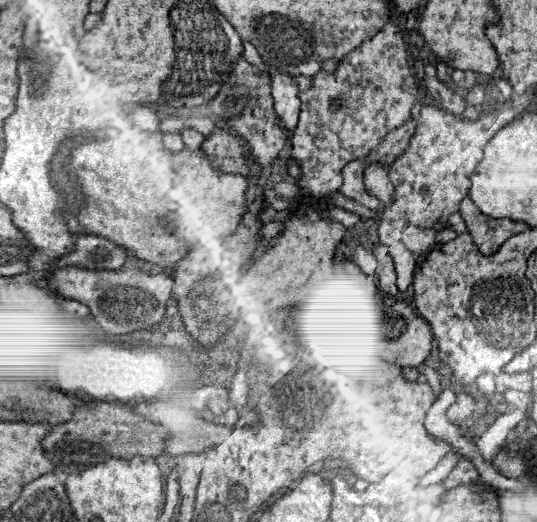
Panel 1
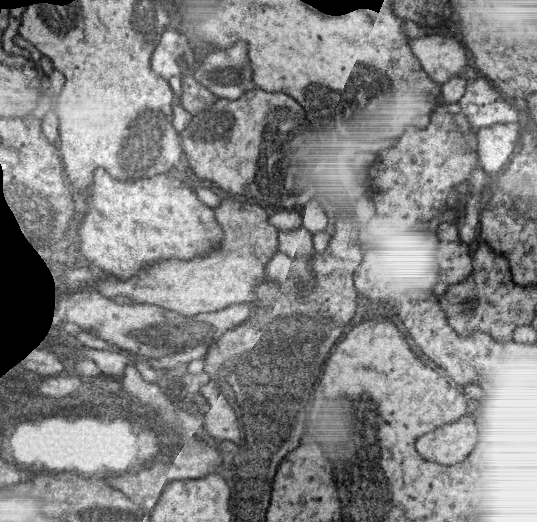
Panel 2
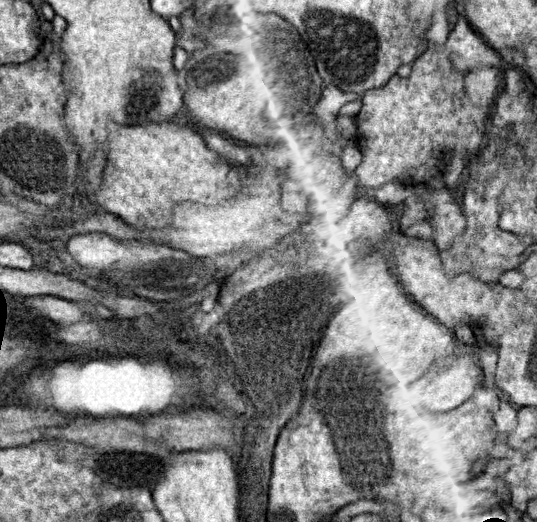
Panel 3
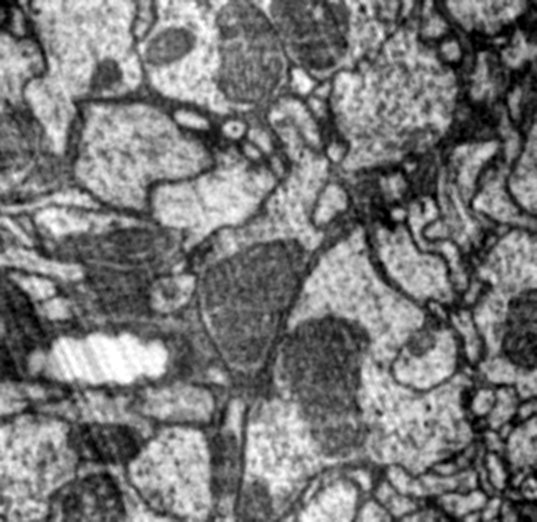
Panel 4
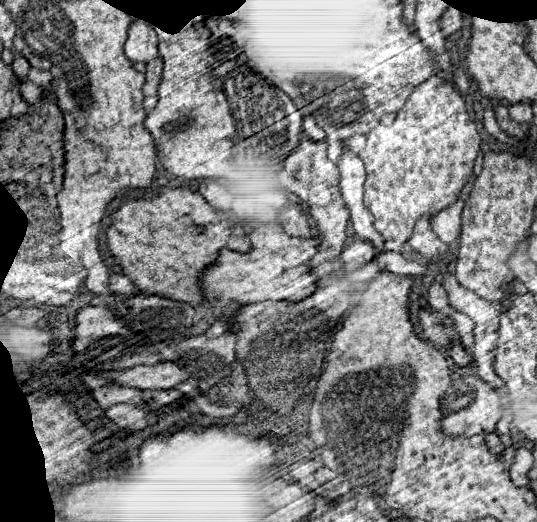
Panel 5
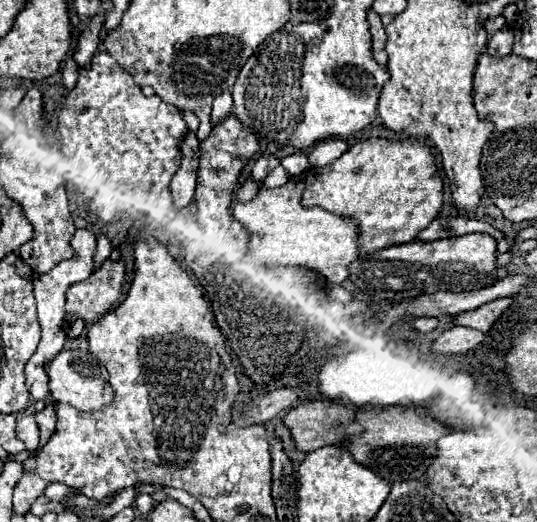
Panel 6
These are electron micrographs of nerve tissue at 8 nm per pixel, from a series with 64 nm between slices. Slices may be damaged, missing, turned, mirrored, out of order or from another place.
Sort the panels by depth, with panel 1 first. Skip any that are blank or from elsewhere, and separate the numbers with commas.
1, 5, 6, 4, 3, 2

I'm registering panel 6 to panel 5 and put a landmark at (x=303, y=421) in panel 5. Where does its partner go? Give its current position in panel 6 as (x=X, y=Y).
(x=239, y=374)

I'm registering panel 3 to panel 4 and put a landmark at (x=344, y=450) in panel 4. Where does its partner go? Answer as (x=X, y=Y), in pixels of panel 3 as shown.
(x=372, y=483)

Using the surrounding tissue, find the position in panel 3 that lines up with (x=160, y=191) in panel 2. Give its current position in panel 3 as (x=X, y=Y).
(x=165, y=132)

